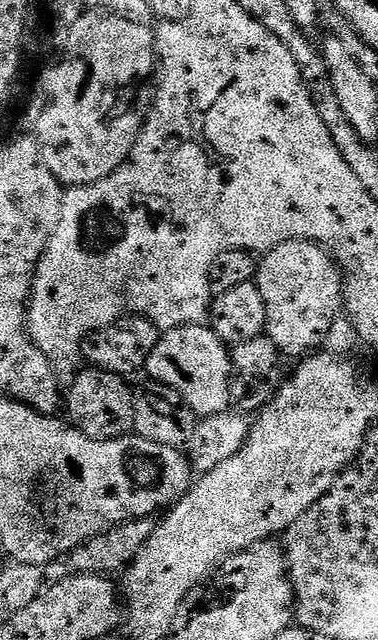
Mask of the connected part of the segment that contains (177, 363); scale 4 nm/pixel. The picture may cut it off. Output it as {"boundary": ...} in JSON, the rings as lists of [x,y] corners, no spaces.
{"boundary":[[[193,323],[164,331],[148,357],[145,372],[152,377],[152,381],[176,390],[198,419],[218,415],[232,405],[232,355],[225,343],[219,340],[218,334],[207,324]]]}

